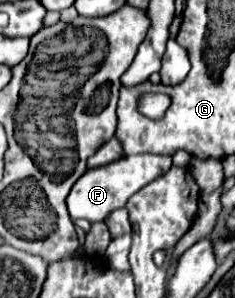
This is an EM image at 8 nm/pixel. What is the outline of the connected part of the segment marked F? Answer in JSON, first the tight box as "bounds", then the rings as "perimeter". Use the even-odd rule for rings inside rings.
{"bounds":[68,155,172,223],"perimeter":[[[128,155],[110,165],[88,169],[74,183],[68,195],[68,213],[72,219],[88,219],[90,223],[104,221],[114,209],[124,207],[130,195],[134,195],[154,179],[162,177],[170,167],[172,167],[172,156],[169,155]]]}

